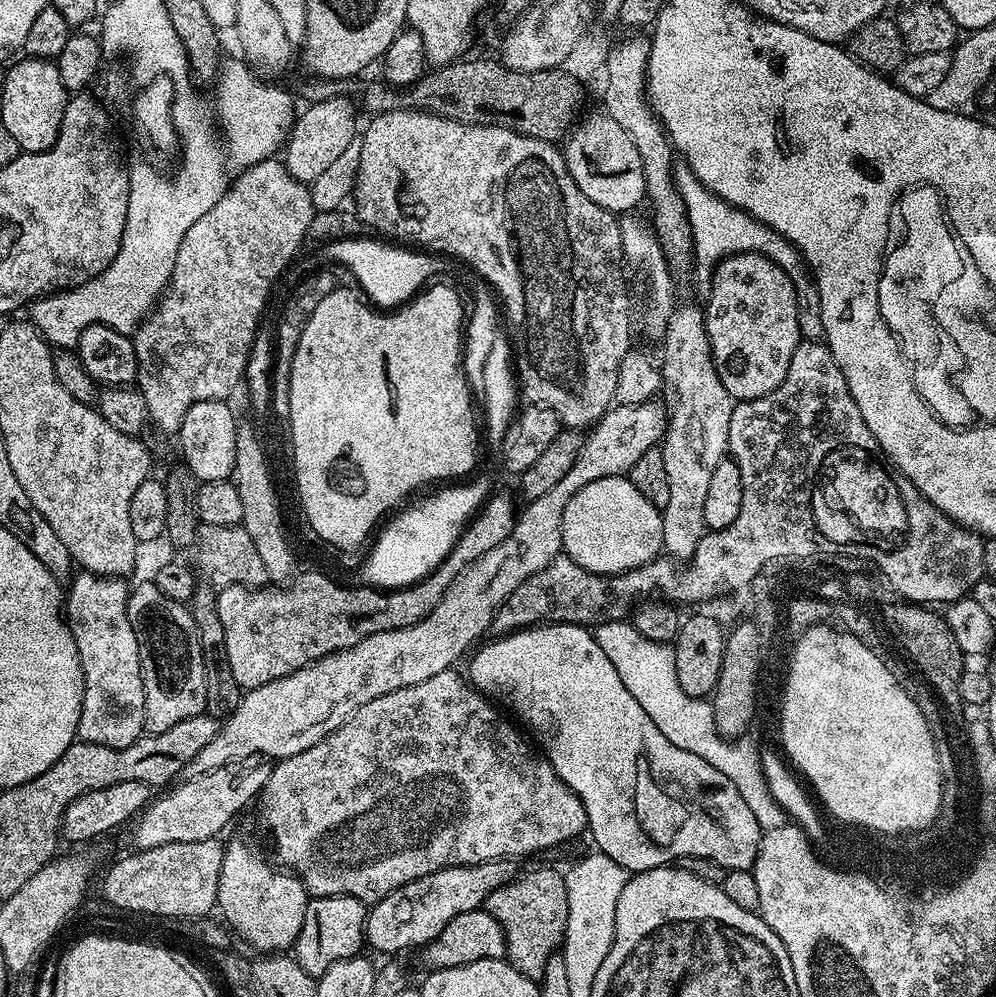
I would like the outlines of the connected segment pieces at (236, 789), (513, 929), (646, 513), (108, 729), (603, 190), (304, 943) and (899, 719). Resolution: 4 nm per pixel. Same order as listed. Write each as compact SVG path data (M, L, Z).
M251 756L245 760L238 760L234 764L227 764L218 770L210 770L206 774L198 774L181 779L175 786L169 787L165 796L160 796L151 801L148 807L140 813L135 821L136 829L132 832L132 840L137 849L153 848L154 846L166 846L170 842L202 842L203 840L215 840L221 834L220 831L247 806L255 801L264 784L272 773L273 761L266 756Z
M528 868L513 876L508 884L498 886L484 900L484 911L499 922L506 934L506 959L514 965L519 972L526 974L526 978L539 981L540 975L546 970L546 962L564 943L564 931L566 930L566 918L568 907L566 906L566 882L564 872L556 868Z
M627 475L598 478L598 482L582 486L582 490L578 490L578 494L574 494L570 502L566 502L560 529L564 543L563 555L578 562L578 566L603 576L616 576L619 572L648 564L661 555L664 546L661 509L655 508L642 494L642 490L638 490L629 482Z
M77 571L73 575L66 588L66 619L68 629L74 634L74 646L78 646L78 658L82 662L82 674L84 675L84 697L82 698L82 714L78 722L77 737L98 746L110 746L111 748L125 748L133 744L137 738L145 735L144 730L144 683L142 682L142 666L138 658L138 638L134 638L134 626L130 626L128 617L129 585L123 579L111 576L99 576L96 572Z
M600 110L593 116L586 116L573 127L562 144L570 178L574 178L578 190L582 190L590 202L598 202L598 206L608 212L631 213L628 212L631 208L638 207L640 203L643 205L646 200L642 158L634 142L630 142L630 134L626 134L614 118Z
M318 896L309 899L306 918L302 918L302 930L294 945L294 958L314 978L342 959L361 955L365 947L364 923L368 908L358 898L349 896Z
M816 628L816 632L808 632L800 644L799 650L794 650L792 664L792 684L786 689L786 718L784 719L784 737L788 748L792 748L794 763L800 760L799 775L811 785L820 795L820 803L836 820L841 820L847 826L871 826L882 830L895 828L916 828L916 824L924 824L932 820L932 812L936 812L936 756L932 756L932 740L928 740L928 728L924 728L924 720L920 720L920 712L912 708L912 700L896 688L892 676L872 660L872 652L864 652L861 642L848 640L848 636L839 636L836 632Z

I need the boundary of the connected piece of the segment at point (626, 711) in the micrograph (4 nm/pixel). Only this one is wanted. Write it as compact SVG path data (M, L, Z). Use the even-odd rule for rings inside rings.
M545 622L530 628L522 628L519 632L500 634L492 639L496 640L490 641L489 644L481 643L471 653L473 656L472 661L468 664L468 672L466 671L467 679L477 692L482 692L493 701L499 702L505 709L507 709L506 707L513 708L517 716L515 719L529 733L532 731L540 739L539 747L546 759L554 766L558 778L562 778L562 782L566 782L566 786L570 786L570 790L574 790L574 794L578 794L588 819L587 835L592 835L592 840L596 843L593 845L599 851L614 858L614 862L618 862L618 866L622 866L630 874L645 872L651 868L663 869L665 866L671 865L668 863L678 859L679 856L712 859L729 870L733 868L751 869L752 865L756 863L756 855L760 849L762 829L758 826L758 818L754 818L754 810L750 810L750 806L746 806L742 794L738 794L738 786L734 786L734 782L730 782L730 778L726 778L726 774L722 774L722 770L714 770L714 766L710 766L710 762L706 762L706 758L698 758L698 754L690 754L690 750L682 750L682 746L674 746L674 742L670 742L670 738L666 738L666 734L662 734L662 730L658 730L658 726L654 726L650 714L646 714L646 710L642 710L642 706L638 706L638 698L634 698L634 694L630 694L630 690L626 690L622 678L618 678L618 670L614 670L614 662L610 662L610 658L606 658L606 650L602 650L602 646L598 646L595 635L587 627L578 624Z

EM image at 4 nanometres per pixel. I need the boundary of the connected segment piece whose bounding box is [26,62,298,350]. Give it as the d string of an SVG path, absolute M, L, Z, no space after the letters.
M239 63L232 64L229 68L227 65L218 76L220 89L216 92L216 120L220 123L221 134L224 135L225 149L216 137L212 116L204 109L203 102L192 92L177 91L172 97L172 121L178 137L180 169L173 174L172 180L167 180L162 173L155 172L148 164L133 167L128 173L130 202L126 206L126 230L122 234L122 242L114 262L110 262L106 271L85 284L78 284L62 292L45 294L39 300L27 305L27 319L40 331L40 335L53 349L75 349L82 330L86 330L86 326L91 324L105 324L125 334L135 333L137 326L155 308L157 300L164 295L168 279L172 277L178 246L186 230L190 230L190 226L194 226L194 222L198 222L198 218L202 218L202 214L206 214L206 210L210 210L210 206L214 206L214 202L218 202L218 198L222 198L224 191L228 189L230 183L230 176L227 176L228 160L236 170L243 170L249 168L251 164L275 157L278 149L287 141L298 115L297 101L293 93L289 89L288 93L284 88L275 88L272 85L275 83L257 78L247 63Z

